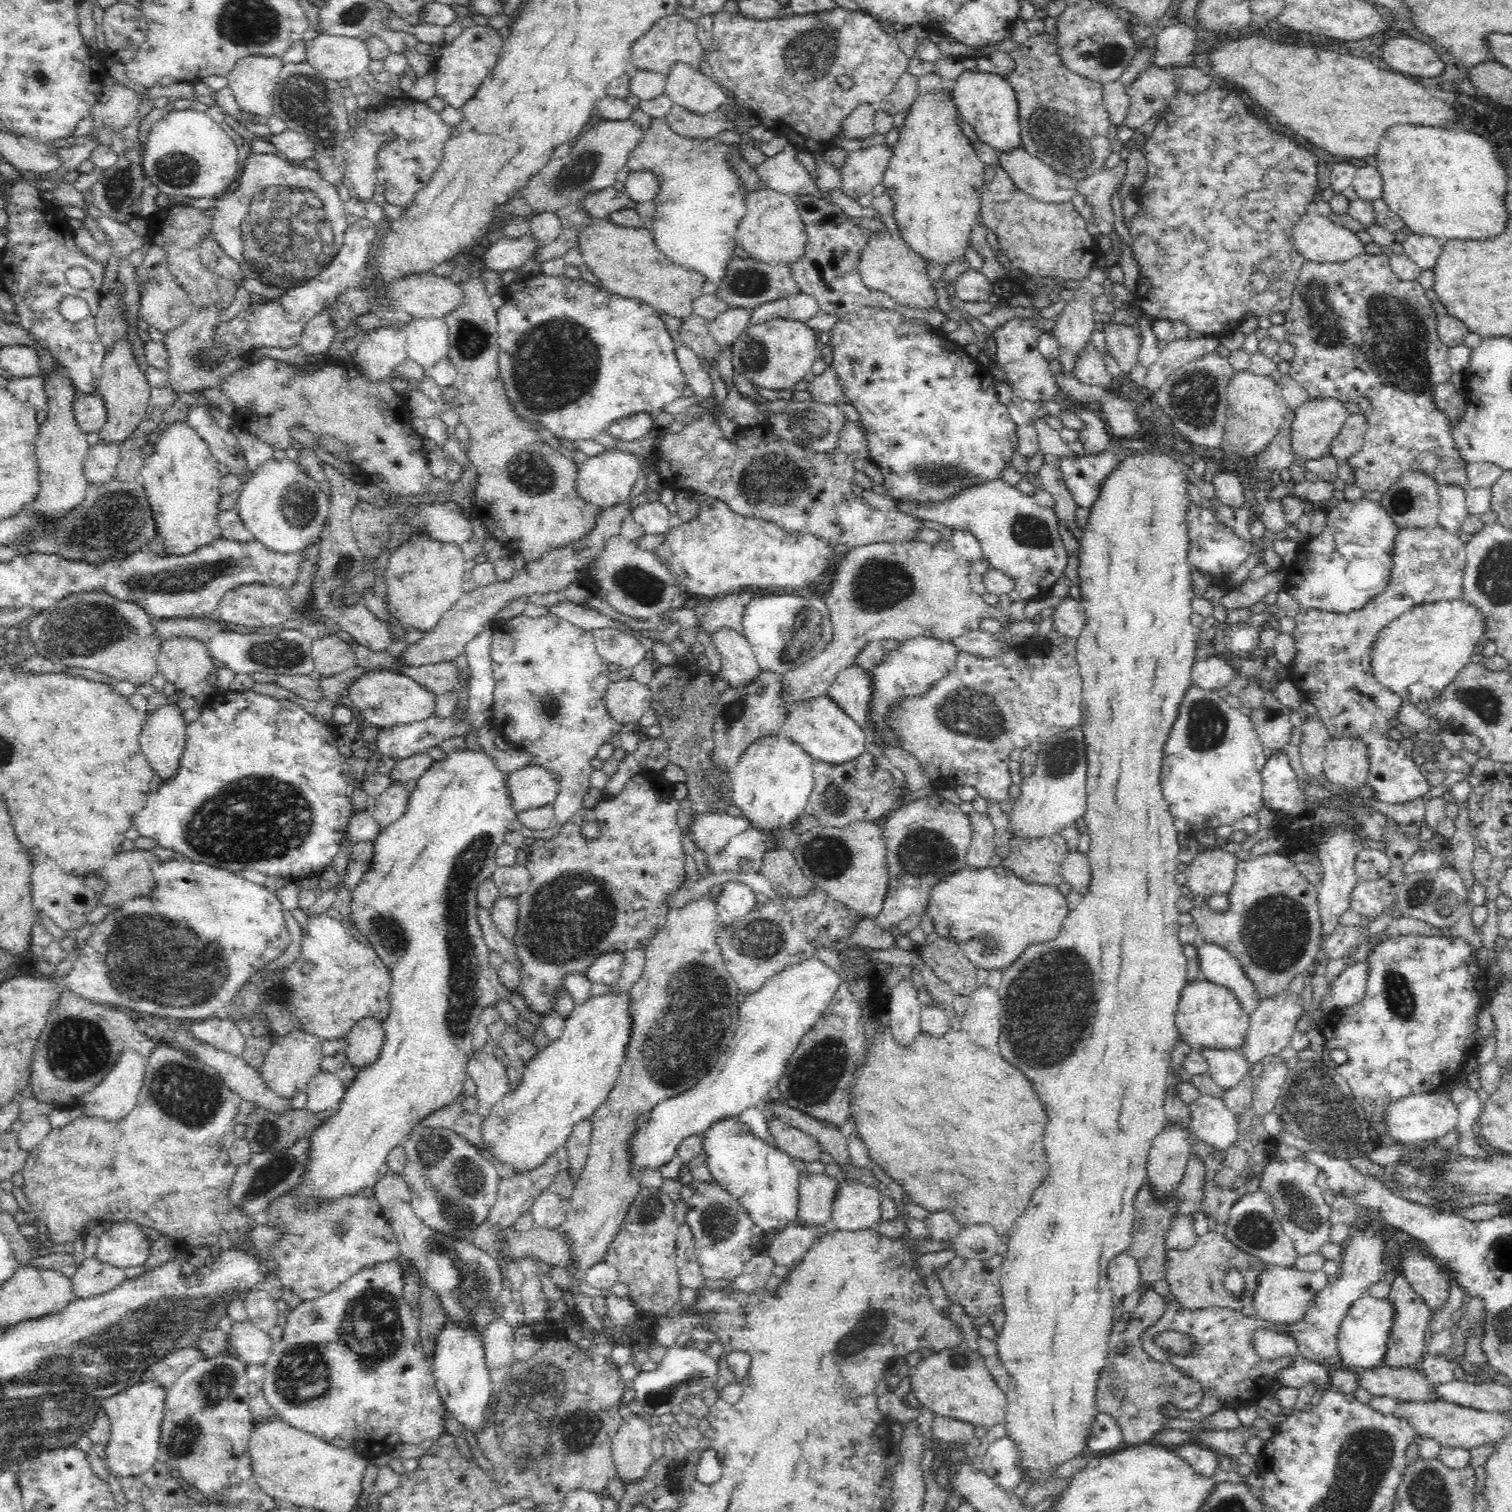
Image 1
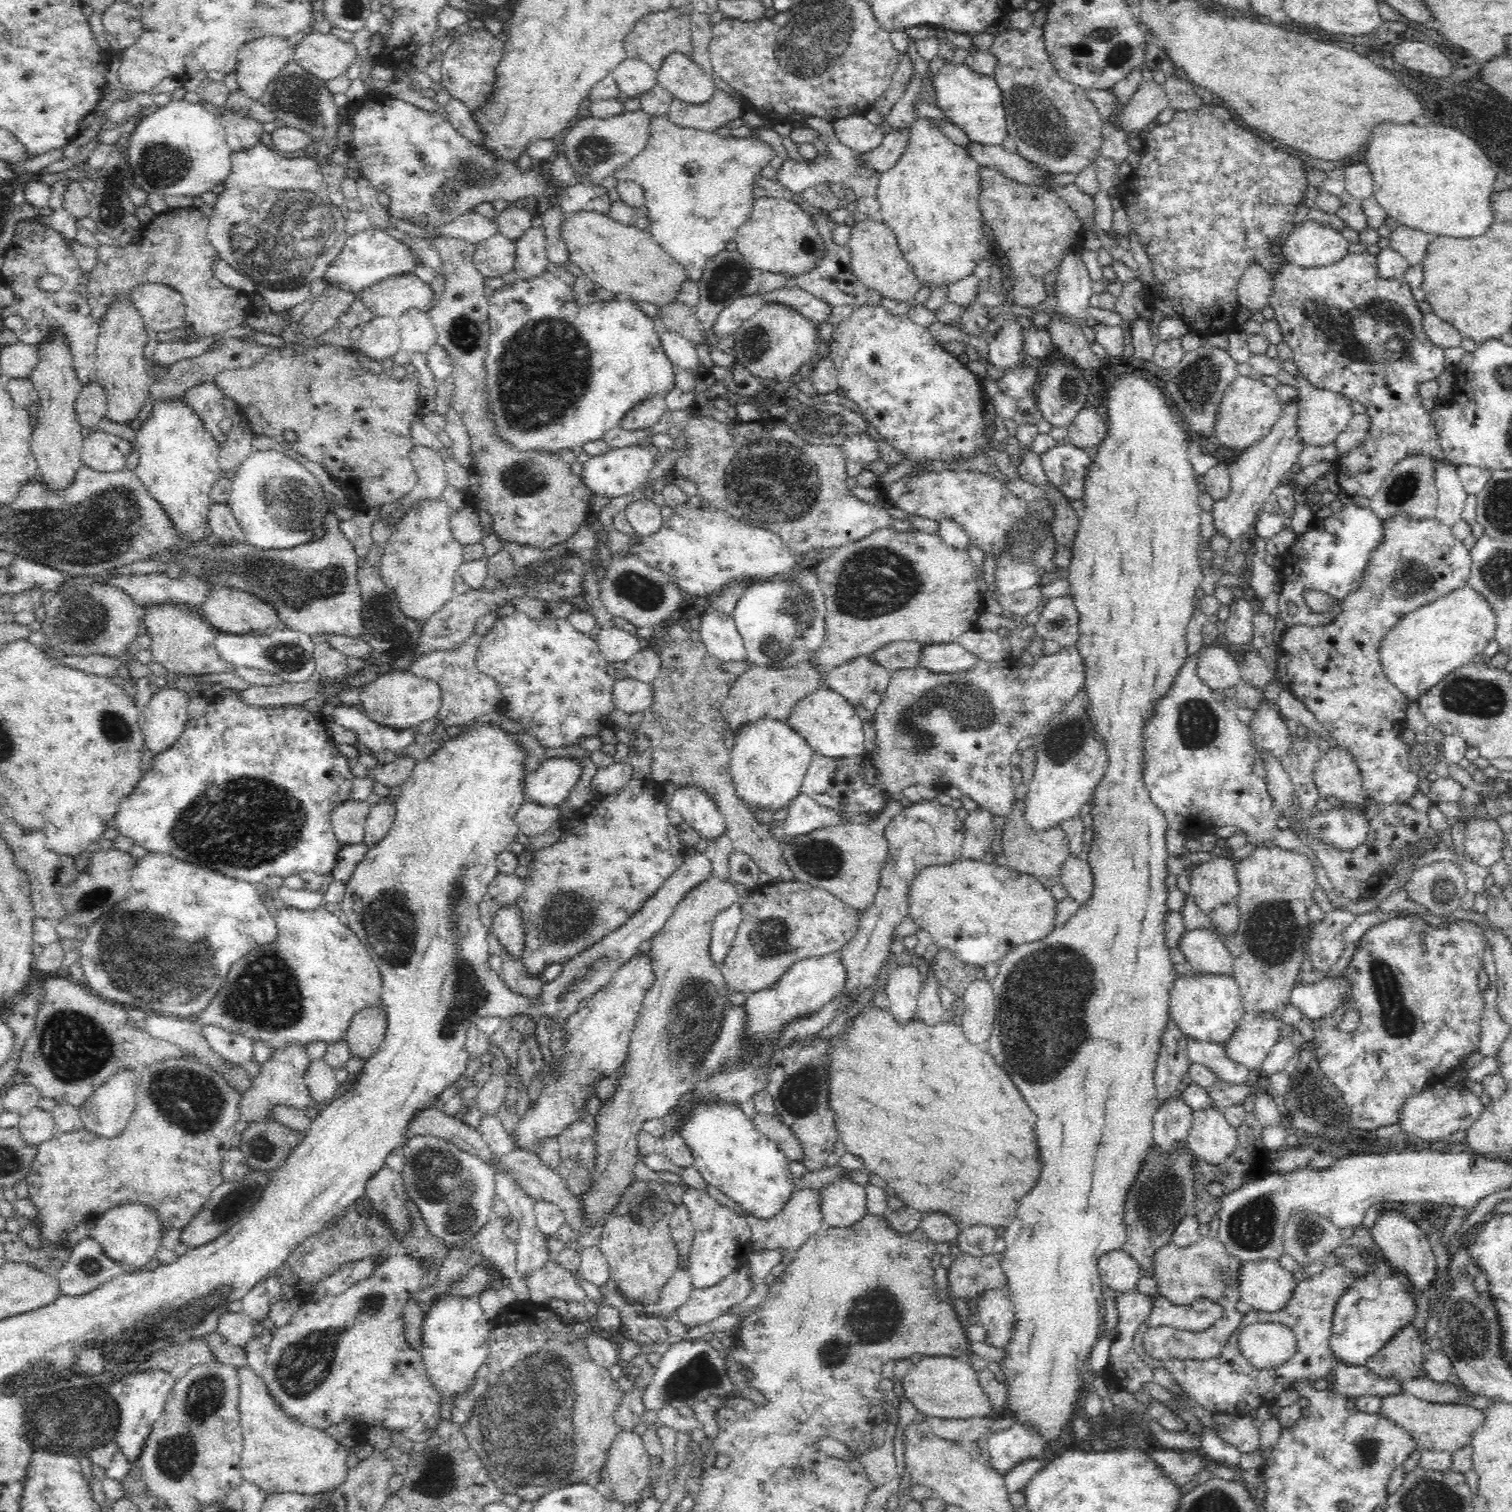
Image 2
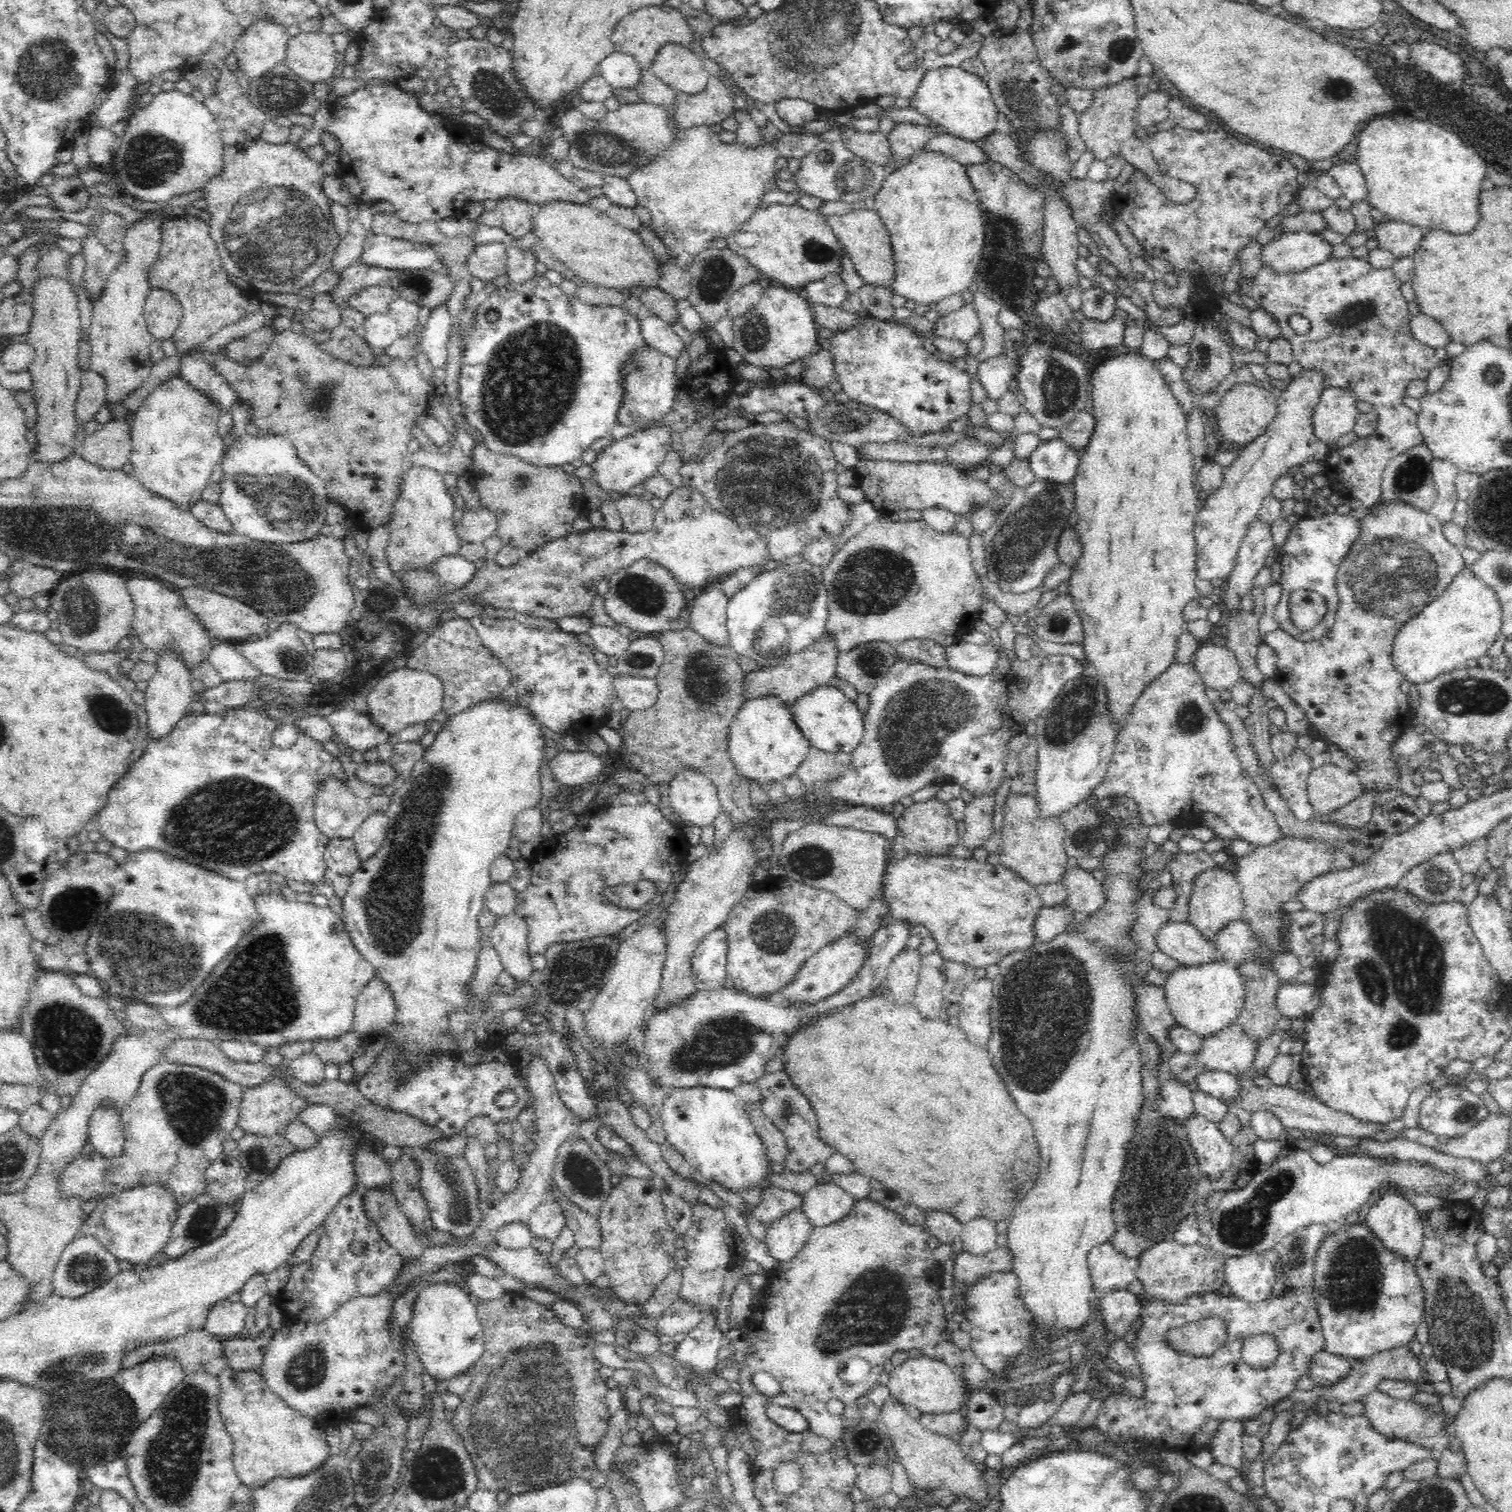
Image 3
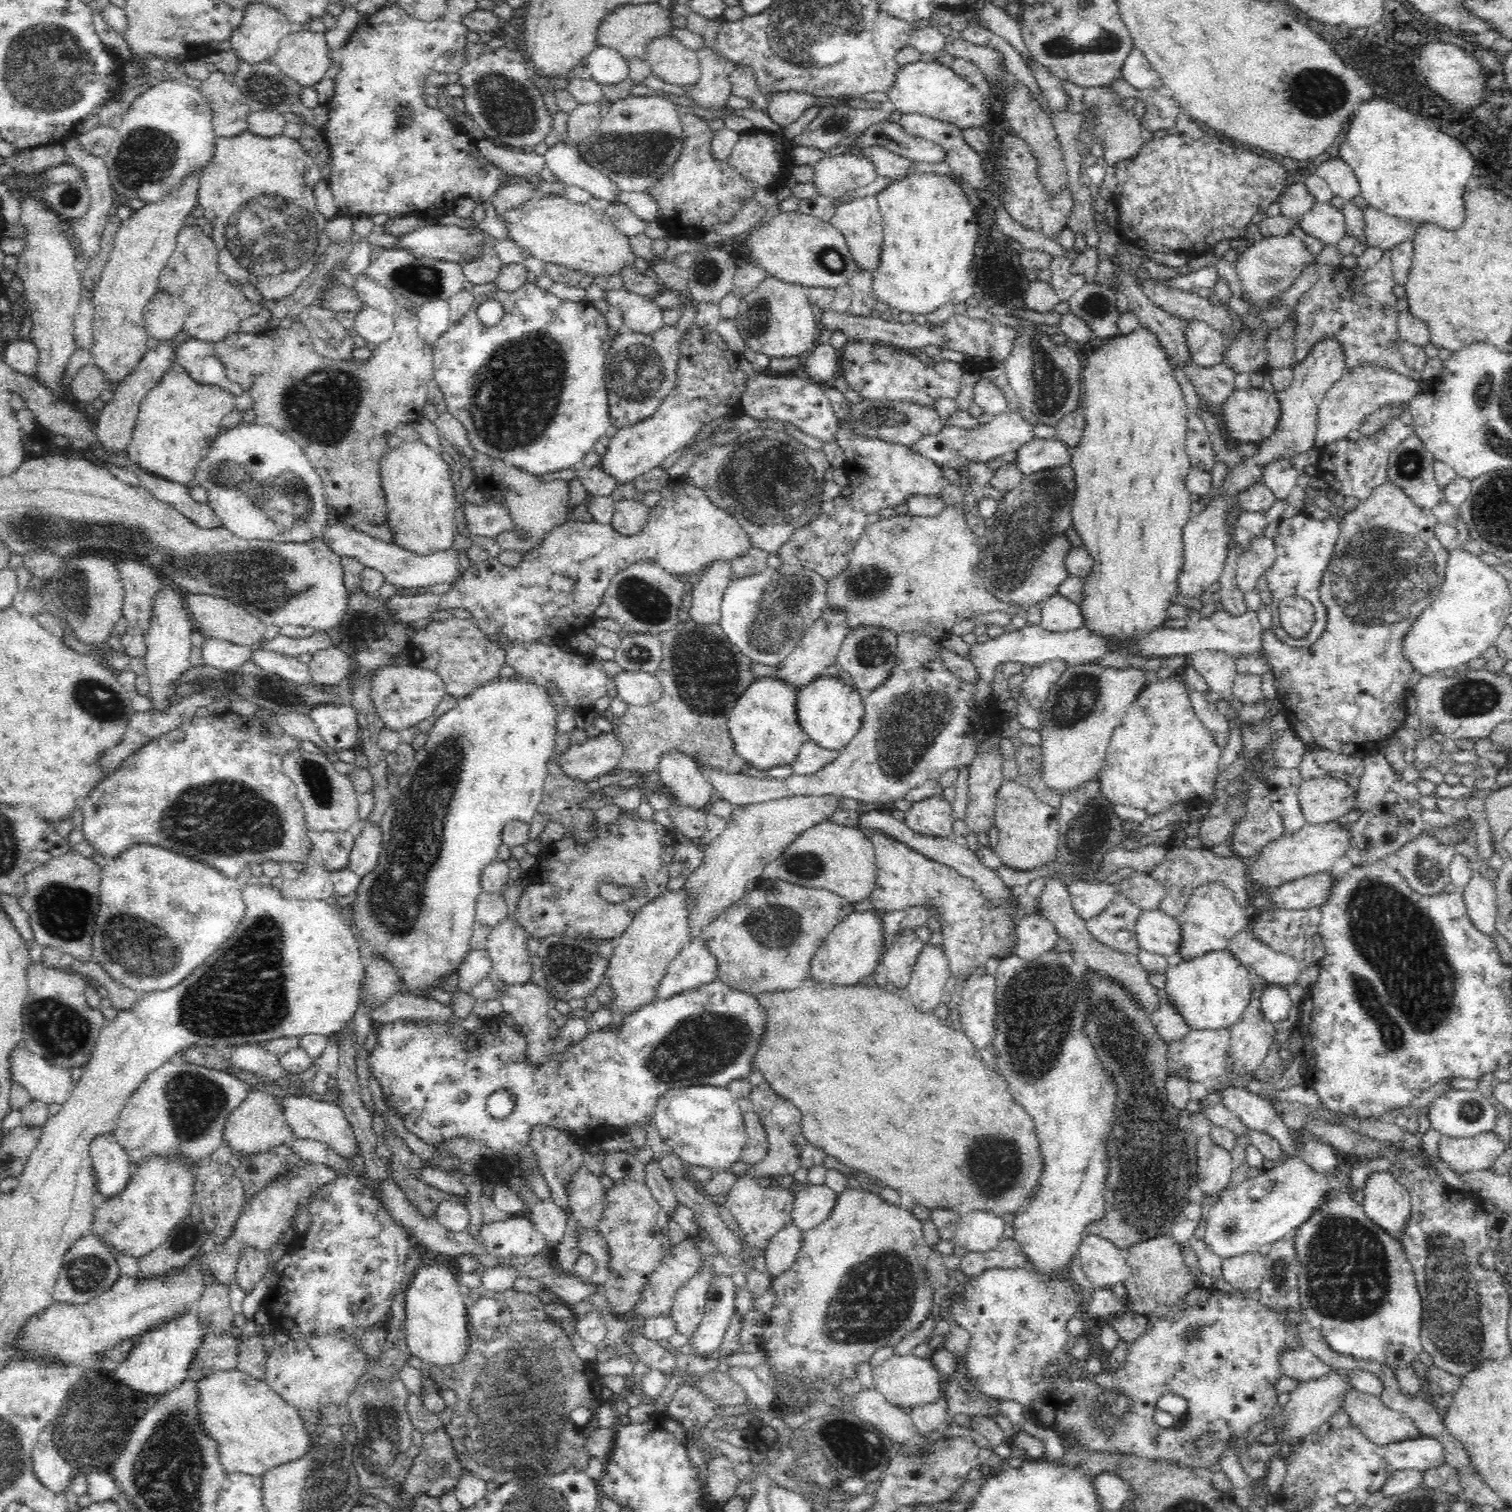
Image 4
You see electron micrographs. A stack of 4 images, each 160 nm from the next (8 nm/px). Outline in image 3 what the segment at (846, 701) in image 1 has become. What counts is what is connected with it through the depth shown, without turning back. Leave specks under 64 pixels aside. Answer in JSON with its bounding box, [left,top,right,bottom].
[835,642,897,696]

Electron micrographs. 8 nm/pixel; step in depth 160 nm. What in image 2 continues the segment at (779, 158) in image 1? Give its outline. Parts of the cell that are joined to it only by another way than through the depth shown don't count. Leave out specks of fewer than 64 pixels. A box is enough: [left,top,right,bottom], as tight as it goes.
[776,117,879,198]

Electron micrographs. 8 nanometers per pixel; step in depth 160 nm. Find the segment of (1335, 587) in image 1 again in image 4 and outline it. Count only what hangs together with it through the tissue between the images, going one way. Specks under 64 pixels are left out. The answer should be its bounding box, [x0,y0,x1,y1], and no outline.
[1264,513,1340,647]

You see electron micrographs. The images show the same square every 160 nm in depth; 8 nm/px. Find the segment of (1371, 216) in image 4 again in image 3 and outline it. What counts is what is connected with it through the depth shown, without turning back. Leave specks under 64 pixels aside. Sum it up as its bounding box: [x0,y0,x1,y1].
[1375,220,1426,258]

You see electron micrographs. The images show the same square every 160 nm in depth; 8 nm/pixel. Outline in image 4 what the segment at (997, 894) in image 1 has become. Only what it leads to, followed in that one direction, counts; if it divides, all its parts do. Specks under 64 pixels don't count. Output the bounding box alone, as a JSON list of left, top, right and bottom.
[860,828,1020,976]

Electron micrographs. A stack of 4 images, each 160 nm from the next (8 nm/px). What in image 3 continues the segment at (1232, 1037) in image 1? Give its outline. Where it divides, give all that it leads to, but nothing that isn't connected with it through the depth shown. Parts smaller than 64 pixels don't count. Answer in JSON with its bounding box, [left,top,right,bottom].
[1165,961,1245,1038]

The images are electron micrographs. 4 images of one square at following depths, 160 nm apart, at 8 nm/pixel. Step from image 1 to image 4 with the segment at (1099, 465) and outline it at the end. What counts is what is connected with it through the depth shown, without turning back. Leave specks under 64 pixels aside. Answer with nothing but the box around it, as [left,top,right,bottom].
[1016,438,1073,475]

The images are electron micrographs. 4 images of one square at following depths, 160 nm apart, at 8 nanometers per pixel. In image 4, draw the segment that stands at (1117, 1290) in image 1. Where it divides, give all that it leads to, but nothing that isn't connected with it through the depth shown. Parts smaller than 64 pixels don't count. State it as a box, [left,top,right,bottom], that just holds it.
[1078,1236,1132,1290]

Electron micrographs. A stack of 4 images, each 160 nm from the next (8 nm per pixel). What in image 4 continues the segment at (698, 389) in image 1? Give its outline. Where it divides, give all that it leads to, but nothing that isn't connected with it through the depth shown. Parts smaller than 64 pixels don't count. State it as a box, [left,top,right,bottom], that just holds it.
[604,288,664,336]

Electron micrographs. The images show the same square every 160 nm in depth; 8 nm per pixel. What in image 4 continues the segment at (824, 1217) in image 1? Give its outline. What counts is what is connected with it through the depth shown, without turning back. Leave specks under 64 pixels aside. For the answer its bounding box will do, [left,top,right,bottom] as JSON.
[764,1220,805,1280]

